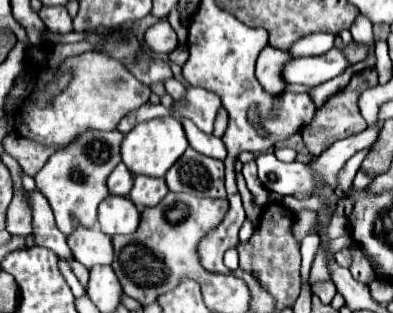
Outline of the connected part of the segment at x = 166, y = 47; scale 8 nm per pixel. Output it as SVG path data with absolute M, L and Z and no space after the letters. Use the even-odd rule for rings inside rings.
M158 20L154 26L150 26L144 34L144 42L146 46L156 52L156 54L168 54L176 48L178 38L176 32L172 30L172 26L168 24L168 20Z

